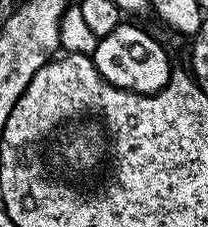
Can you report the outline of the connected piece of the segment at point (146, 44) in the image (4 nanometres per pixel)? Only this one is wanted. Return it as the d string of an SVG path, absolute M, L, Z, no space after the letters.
M129 22L119 24L112 34L101 37L92 59L94 68L100 70L102 77L126 94L139 92L151 96L172 80L169 54L144 29Z

